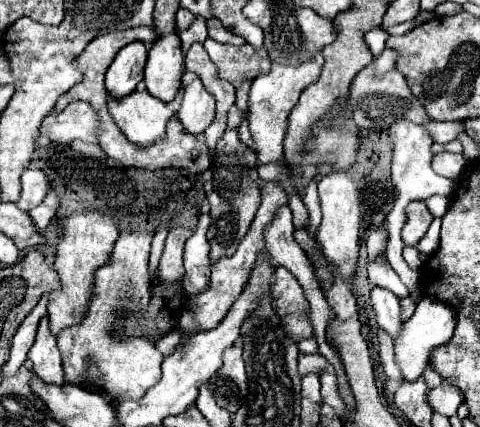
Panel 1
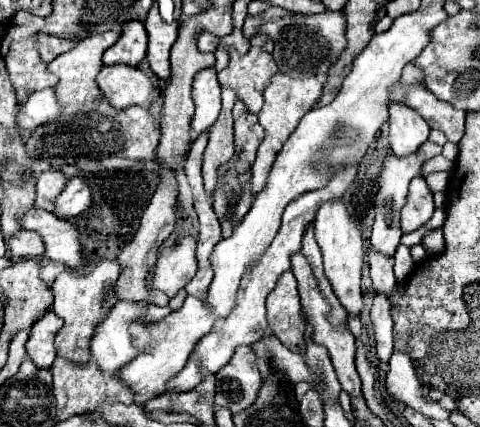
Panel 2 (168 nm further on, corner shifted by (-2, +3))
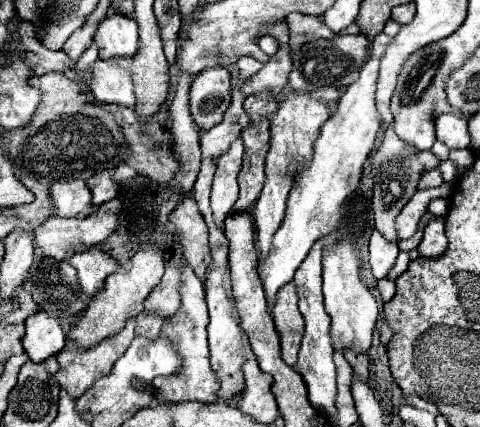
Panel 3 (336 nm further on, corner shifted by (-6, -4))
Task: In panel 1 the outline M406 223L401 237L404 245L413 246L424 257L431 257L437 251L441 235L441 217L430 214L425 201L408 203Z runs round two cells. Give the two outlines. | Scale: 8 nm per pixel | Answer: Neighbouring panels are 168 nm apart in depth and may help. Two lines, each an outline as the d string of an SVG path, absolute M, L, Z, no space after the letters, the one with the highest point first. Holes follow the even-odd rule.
M413 200L408 203L406 211L406 223L402 227L401 237L404 245L415 246L417 242L426 234L433 218L425 201Z
M434 217L426 234L420 239L413 248L420 252L424 257L431 257L437 251L441 235L441 217Z

